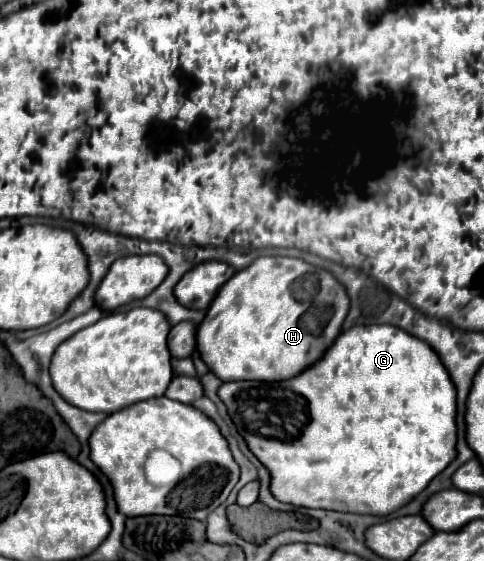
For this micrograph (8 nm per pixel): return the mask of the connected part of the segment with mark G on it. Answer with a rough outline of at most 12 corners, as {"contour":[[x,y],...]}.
{"contour":[[428,342],[218,390],[280,502],[388,516],[456,458]]}

